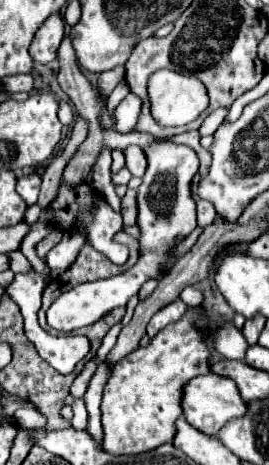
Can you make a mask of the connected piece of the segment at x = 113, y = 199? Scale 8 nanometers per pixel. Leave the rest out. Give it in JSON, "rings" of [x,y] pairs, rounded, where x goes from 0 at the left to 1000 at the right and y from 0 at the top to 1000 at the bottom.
{"rings":[[[383,323],[375,340],[353,348],[338,374],[331,374],[331,396],[368,400],[368,409],[390,417],[390,430],[405,443],[450,460],[450,430],[428,422],[428,400],[413,391],[413,327]]]}

